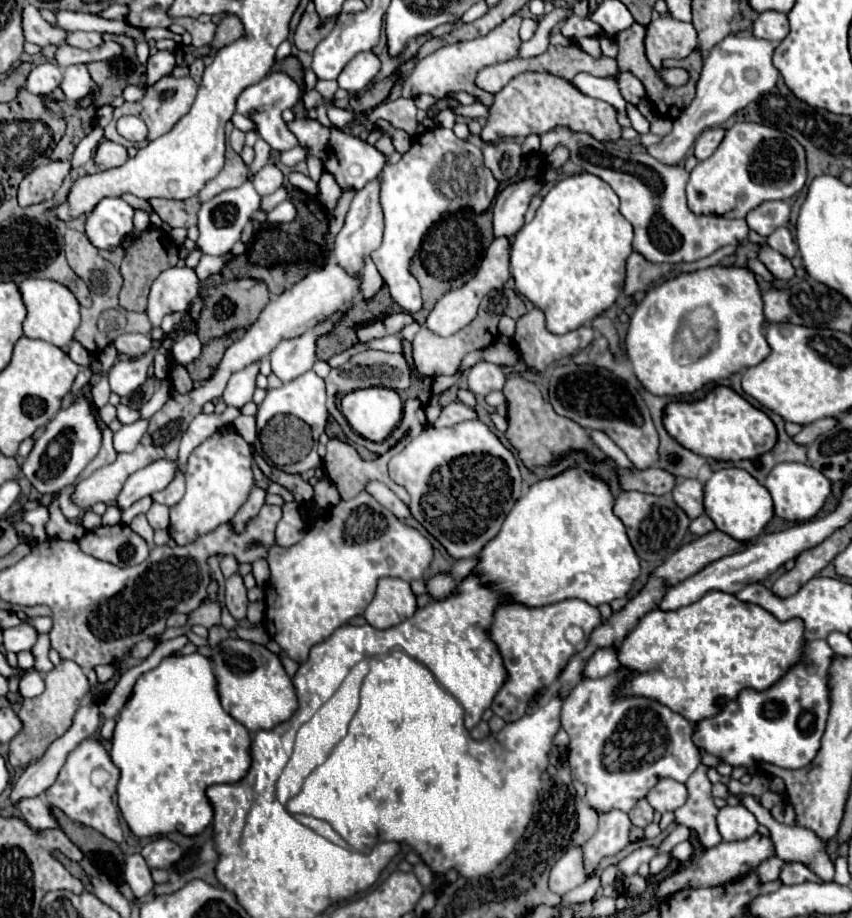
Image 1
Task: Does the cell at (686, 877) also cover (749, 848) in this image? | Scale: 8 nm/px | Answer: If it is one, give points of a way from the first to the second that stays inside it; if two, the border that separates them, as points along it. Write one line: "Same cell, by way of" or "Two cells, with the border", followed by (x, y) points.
Same cell, by way of (719, 876)

